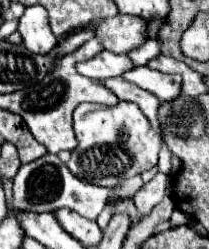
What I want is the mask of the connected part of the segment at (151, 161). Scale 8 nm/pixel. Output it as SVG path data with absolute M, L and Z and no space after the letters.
M121 101L113 107L83 103L75 109L73 121L79 147L71 153L67 167L75 177L99 187L115 187L123 179L141 175L157 165L161 137L135 103Z

